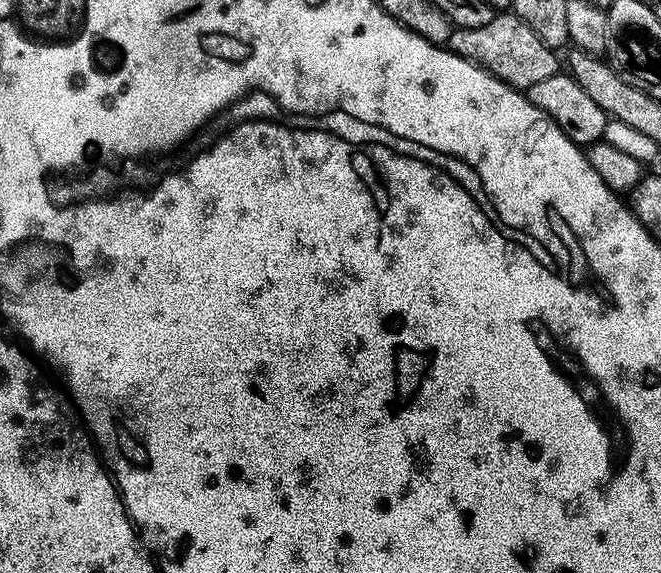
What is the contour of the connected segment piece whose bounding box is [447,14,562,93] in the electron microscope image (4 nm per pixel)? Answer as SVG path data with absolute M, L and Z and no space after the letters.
M498 14L490 26L477 28L456 28L447 47L456 56L477 64L479 68L497 76L503 84L508 84L518 92L527 93L529 88L547 82L550 78L561 75L560 60L557 49L548 48L526 22L514 14Z

